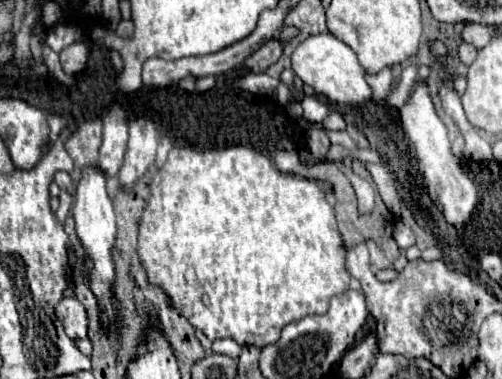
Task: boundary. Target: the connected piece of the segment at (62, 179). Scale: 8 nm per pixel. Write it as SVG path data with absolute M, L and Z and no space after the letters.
M56 172L54 182L60 186L60 190L66 190L68 194L74 194L74 184L72 184L68 172Z

